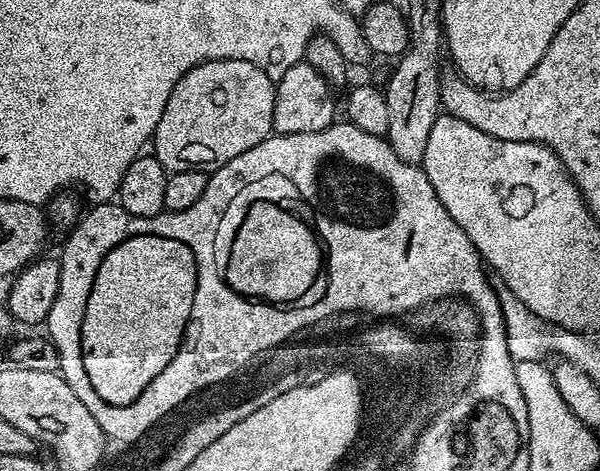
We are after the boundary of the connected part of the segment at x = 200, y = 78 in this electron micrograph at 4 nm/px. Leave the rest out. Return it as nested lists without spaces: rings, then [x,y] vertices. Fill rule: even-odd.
[[[211,59],[205,63],[200,63],[194,69],[190,69],[190,73],[186,73],[182,79],[174,85],[174,89],[170,93],[170,101],[166,101],[166,109],[162,109],[162,121],[158,121],[156,133],[150,140],[151,150],[154,152],[158,162],[170,173],[173,171],[214,172],[222,165],[234,161],[234,157],[246,153],[246,149],[254,149],[254,145],[258,145],[262,140],[273,134],[272,122],[274,121],[275,96],[276,85],[274,80],[270,77],[266,77],[266,73],[262,73],[262,69],[258,69],[258,65],[250,65],[250,61],[238,61],[237,59]]]

